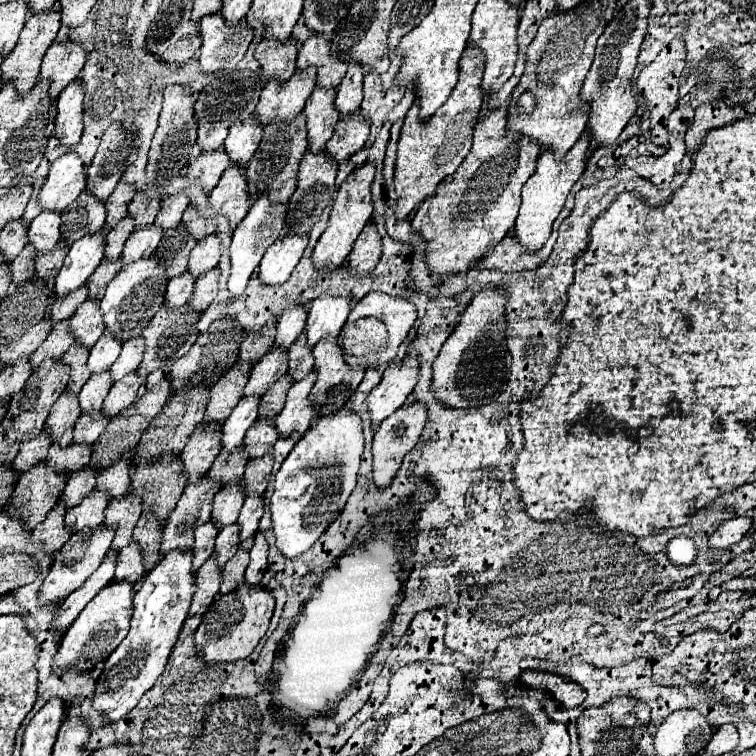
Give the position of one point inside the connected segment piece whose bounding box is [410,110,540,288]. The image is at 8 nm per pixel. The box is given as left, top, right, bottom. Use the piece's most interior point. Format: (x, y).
(472, 210)

